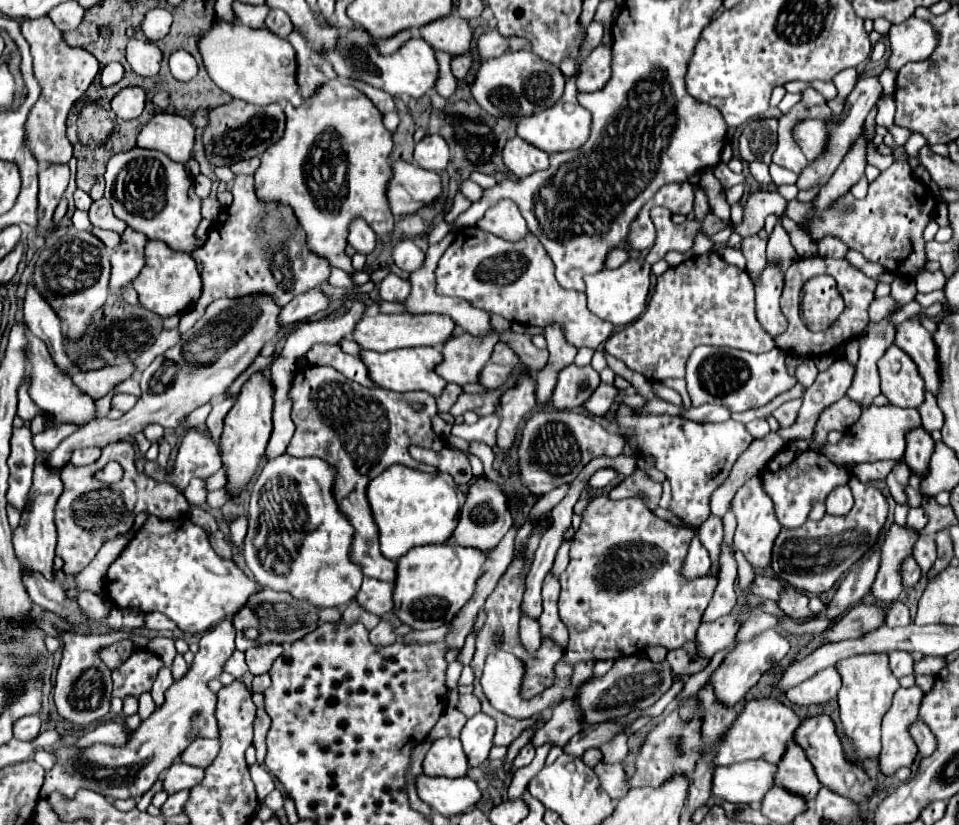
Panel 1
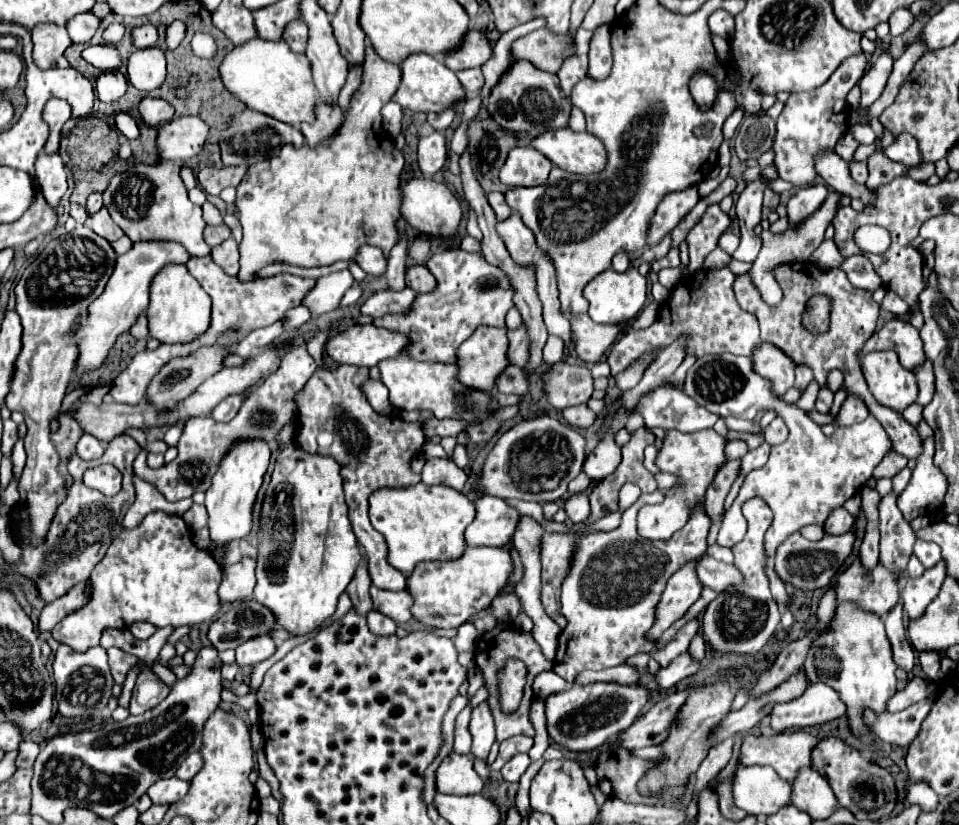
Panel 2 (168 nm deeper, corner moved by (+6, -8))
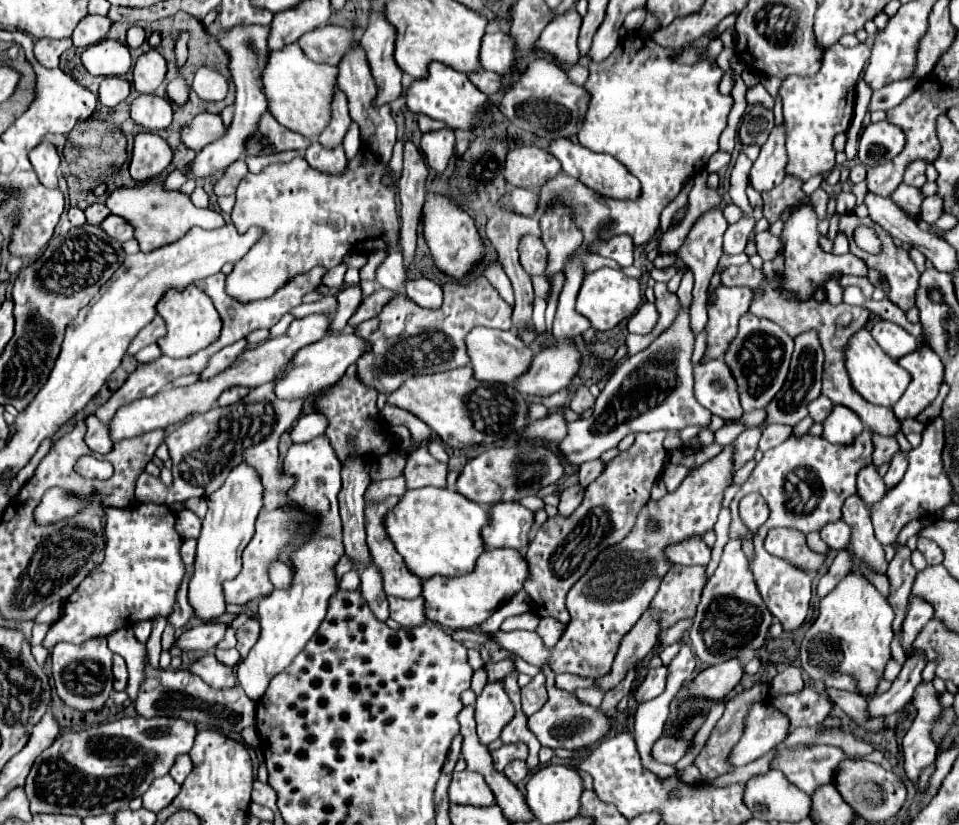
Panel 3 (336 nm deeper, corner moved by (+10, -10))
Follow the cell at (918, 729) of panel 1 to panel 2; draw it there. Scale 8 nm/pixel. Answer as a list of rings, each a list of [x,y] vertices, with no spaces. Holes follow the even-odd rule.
[[[924,699],[900,713],[884,713],[880,717],[872,717],[872,713],[864,713],[864,721],[868,721],[868,725],[872,725],[872,735],[876,735],[878,739],[890,743],[890,745],[900,745],[900,747],[908,747],[916,733],[920,731],[920,725],[924,721],[924,717],[928,715],[932,707],[930,699]]]

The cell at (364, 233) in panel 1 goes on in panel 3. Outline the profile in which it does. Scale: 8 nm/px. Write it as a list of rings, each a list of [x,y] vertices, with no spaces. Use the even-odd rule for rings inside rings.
[[[392,251],[376,269],[376,283],[388,287],[392,291],[402,291],[404,283],[408,281],[408,273],[402,265],[400,251]]]

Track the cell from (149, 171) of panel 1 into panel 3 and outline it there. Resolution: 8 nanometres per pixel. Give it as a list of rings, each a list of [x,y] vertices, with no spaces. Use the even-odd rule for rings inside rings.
[[[146,181],[146,183],[136,183],[132,187],[116,187],[114,191],[110,191],[110,195],[106,199],[106,207],[112,213],[126,219],[134,227],[134,239],[138,241],[140,251],[144,251],[144,253],[154,251],[156,247],[168,245],[176,239],[184,237],[186,231],[194,225],[206,227],[206,229],[224,225],[224,219],[220,213],[216,213],[208,207],[206,209],[194,207],[186,193],[182,193],[180,189],[170,191],[164,187],[162,181]]]

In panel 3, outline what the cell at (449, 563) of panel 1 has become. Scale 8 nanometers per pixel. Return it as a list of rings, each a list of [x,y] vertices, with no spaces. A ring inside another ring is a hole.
[[[486,549],[472,573],[460,577],[434,575],[422,581],[424,615],[428,621],[444,629],[470,629],[484,623],[498,607],[502,607],[518,589],[522,589],[528,577],[528,565],[516,549]]]

